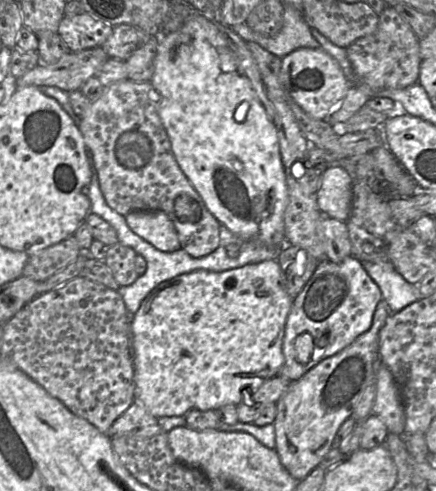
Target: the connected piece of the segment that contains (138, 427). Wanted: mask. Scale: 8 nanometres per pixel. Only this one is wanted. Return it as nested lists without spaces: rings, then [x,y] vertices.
[[[135,401],[116,419],[106,434],[109,437],[116,435],[150,437],[162,432],[162,428],[158,424],[158,418],[151,415],[144,405]]]

